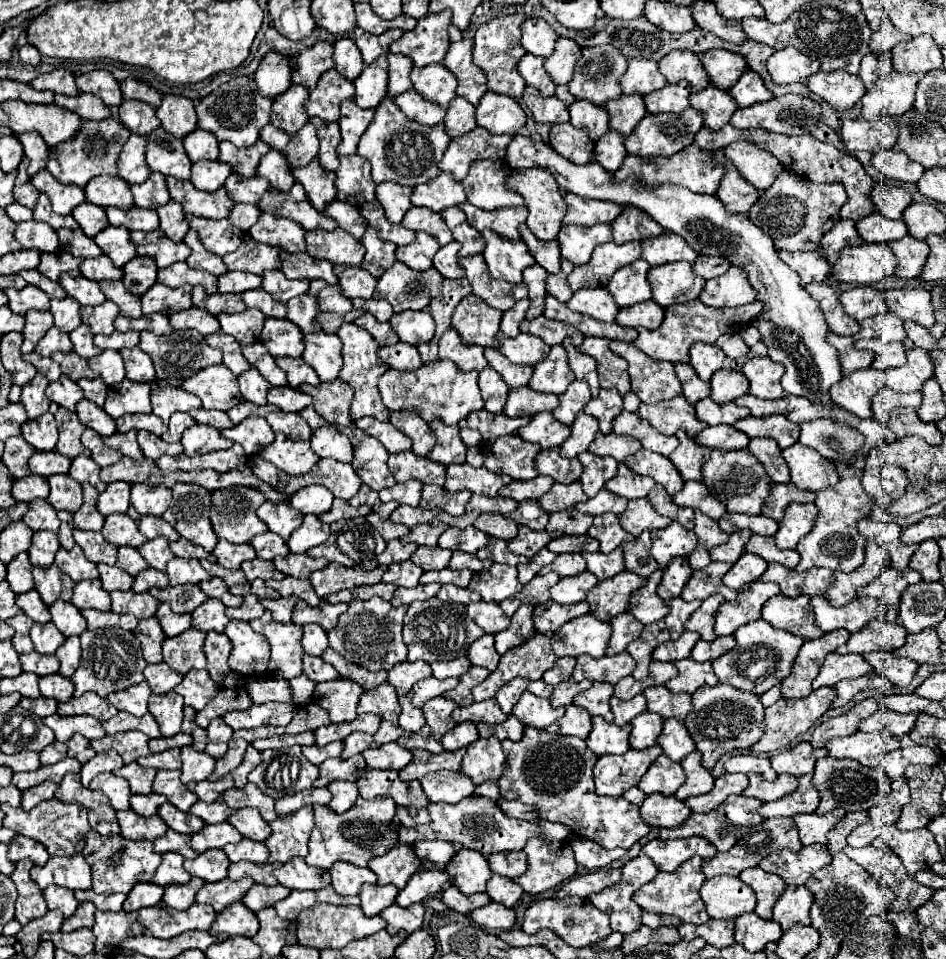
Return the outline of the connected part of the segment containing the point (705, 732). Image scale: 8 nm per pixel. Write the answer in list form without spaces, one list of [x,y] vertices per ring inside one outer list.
[[[717,684],[717,686],[703,686],[693,694],[693,710],[685,718],[685,726],[695,740],[697,750],[703,754],[701,764],[711,770],[715,762],[731,752],[731,750],[745,750],[751,748],[757,738],[761,738],[761,724],[763,724],[763,704],[757,694],[741,692],[733,686]]]

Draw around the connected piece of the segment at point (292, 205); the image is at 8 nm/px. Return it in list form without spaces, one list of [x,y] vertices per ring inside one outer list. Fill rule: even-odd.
[[[295,182],[295,186],[289,192],[269,188],[257,206],[261,212],[289,218],[289,220],[301,224],[305,230],[315,230],[315,228],[333,230],[333,228],[337,228],[337,222],[333,218],[313,210],[313,206],[299,182]]]

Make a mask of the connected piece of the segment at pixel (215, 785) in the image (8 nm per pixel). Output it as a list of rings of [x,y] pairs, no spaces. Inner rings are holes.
[[[227,774],[227,776],[223,776],[223,778],[215,780],[215,782],[209,782],[209,780],[203,780],[199,784],[191,782],[191,784],[187,784],[187,788],[191,792],[195,792],[199,796],[199,800],[203,800],[203,802],[215,802],[225,790],[233,788],[233,778]]]

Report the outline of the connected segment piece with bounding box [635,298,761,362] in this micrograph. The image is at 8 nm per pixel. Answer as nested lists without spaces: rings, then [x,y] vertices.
[[[699,298],[685,302],[685,304],[677,304],[677,306],[669,306],[665,308],[665,320],[657,330],[647,330],[647,328],[639,328],[639,338],[635,340],[635,346],[639,350],[643,350],[647,356],[651,356],[653,360],[667,360],[667,362],[689,362],[689,348],[693,342],[705,342],[705,344],[715,344],[715,340],[721,334],[727,332],[741,332],[747,324],[747,314],[761,314],[759,310],[761,302],[751,302],[745,306],[737,306],[737,308],[709,308],[705,306]]]

